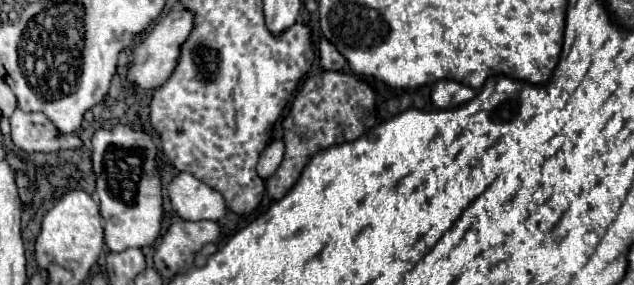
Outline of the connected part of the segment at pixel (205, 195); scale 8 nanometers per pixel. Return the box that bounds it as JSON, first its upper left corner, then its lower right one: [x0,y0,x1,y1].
[166,173,226,221]

